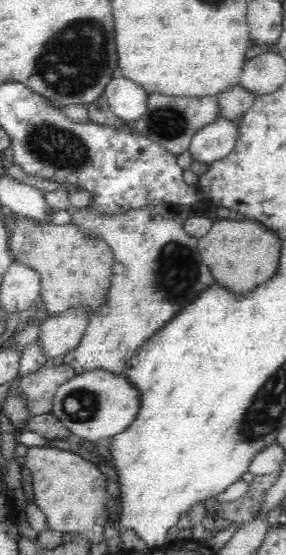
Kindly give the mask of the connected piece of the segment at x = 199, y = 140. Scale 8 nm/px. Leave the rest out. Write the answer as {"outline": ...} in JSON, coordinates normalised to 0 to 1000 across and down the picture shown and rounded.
{"outline":[[[790,214],[748,218],[671,247],[657,276],[675,290],[734,299],[797,281],[832,249],[836,222]]]}

